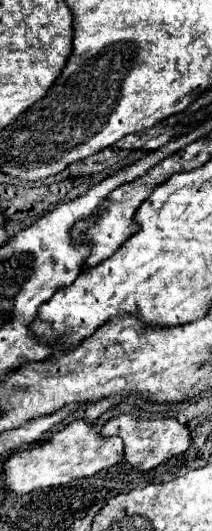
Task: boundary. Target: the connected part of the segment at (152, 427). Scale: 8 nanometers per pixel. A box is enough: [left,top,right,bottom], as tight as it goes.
[102,415,190,471]

